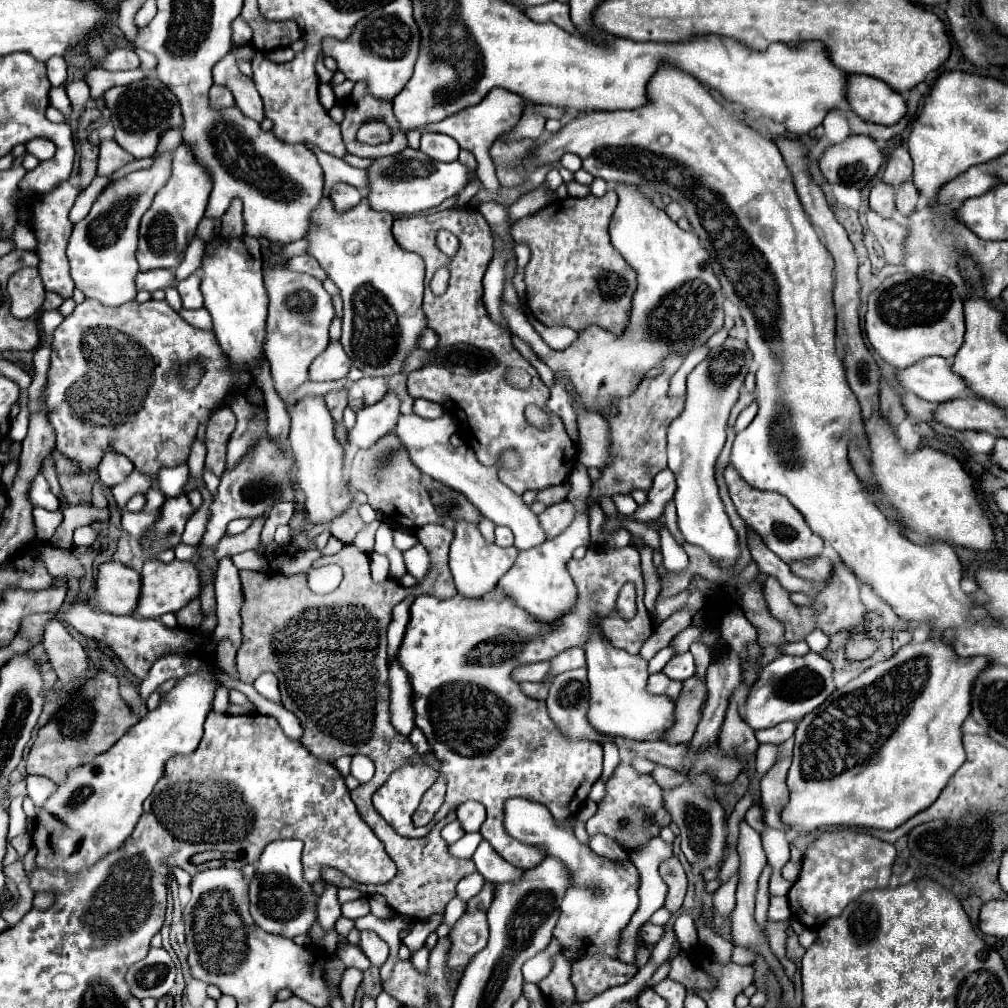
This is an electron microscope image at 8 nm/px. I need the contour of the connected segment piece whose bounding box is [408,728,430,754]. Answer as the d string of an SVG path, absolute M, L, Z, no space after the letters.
M414 728L414 730L410 732L410 736L408 736L408 738L410 738L410 742L418 748L418 752L420 752L420 754L424 754L424 752L428 752L428 750L430 750L430 746L426 744L426 736L422 736L422 730L420 730L420 728Z

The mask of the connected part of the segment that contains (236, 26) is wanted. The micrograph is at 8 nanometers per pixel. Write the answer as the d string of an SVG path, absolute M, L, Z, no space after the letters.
M241 16L237 17L231 24L232 26L232 41L237 45L244 45L250 42L252 38L252 29L248 23L242 19Z

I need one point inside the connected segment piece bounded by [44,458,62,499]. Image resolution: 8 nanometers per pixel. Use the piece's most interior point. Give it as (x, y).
(52, 478)

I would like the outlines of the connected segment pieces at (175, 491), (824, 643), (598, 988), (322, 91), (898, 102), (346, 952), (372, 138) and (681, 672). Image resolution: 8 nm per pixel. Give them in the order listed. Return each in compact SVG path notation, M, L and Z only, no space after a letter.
M176 466L176 468L164 468L157 476L158 488L166 498L182 494L184 486L188 482L188 466Z
M814 630L814 632L810 632L810 636L806 638L806 642L808 642L808 646L810 646L812 652L822 654L828 648L830 640L828 640L828 636L822 630Z
M584 956L572 964L572 984L578 1002L588 1002L600 992L626 984L632 978L632 968L610 956Z
M320 84L318 94L320 94L320 102L326 110L330 110L336 104L336 96L334 96L334 90L330 88L330 84Z
M848 76L848 104L866 122L898 124L906 116L906 100L882 80L870 76Z
M346 942L346 946L344 946L344 950L340 952L340 960L342 960L346 966L358 968L358 970L368 970L368 968L372 966L370 960L366 960L364 952L362 952L360 948L356 948L356 946L350 946L348 942Z
M370 120L358 130L358 140L366 144L382 144L390 140L390 128L388 124L382 124L382 120Z
M690 652L684 654L676 654L662 670L666 676L674 678L674 680L688 680L690 676L696 674L696 666L694 666L694 658Z

